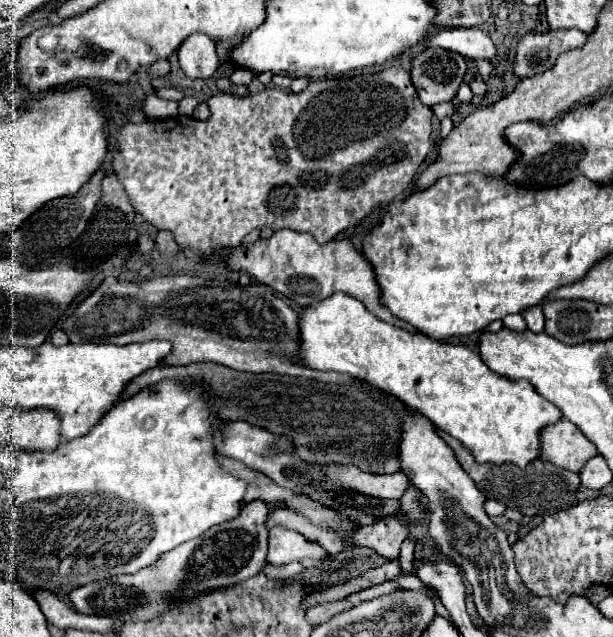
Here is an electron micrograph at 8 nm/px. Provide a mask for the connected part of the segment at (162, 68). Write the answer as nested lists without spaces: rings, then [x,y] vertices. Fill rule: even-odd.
[[[158,60],[151,67],[149,71],[150,82],[157,77],[165,76],[170,71],[170,63],[168,60]]]

